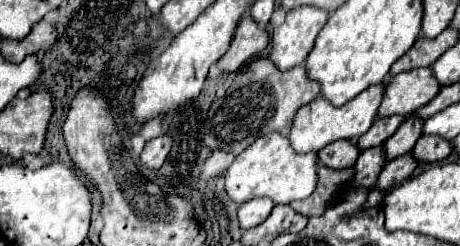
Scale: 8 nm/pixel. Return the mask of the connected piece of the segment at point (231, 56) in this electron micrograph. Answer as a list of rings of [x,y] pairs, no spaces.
[[[251,17],[241,19],[239,29],[235,31],[235,37],[231,41],[229,51],[219,59],[221,71],[237,71],[249,57],[261,53],[269,43],[269,33],[261,29]]]

